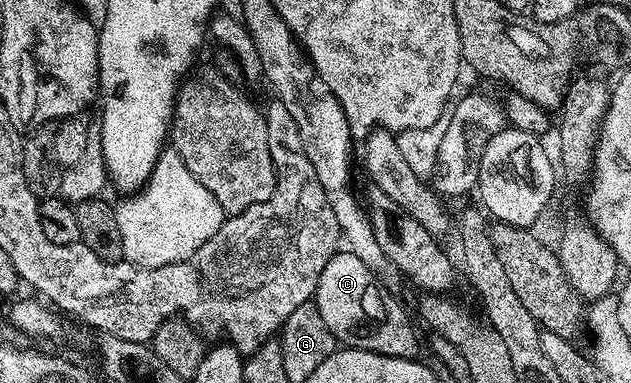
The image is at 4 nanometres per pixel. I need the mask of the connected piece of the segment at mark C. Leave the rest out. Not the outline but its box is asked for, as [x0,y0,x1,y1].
[315,249,417,359]

